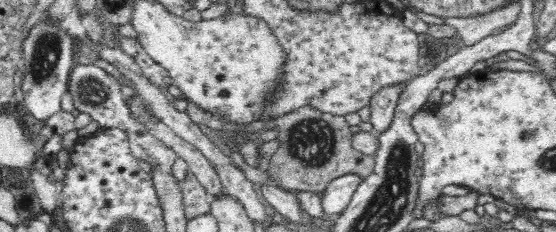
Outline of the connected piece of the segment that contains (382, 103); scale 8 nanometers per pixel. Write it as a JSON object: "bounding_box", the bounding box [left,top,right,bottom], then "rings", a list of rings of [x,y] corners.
{"bounding_box":[369,85,402,135],"rings":[[[391,85],[388,88],[381,89],[370,101],[371,115],[369,123],[375,126],[375,134],[378,135],[389,129],[395,106],[399,97],[399,92],[402,90],[402,85]]]}

